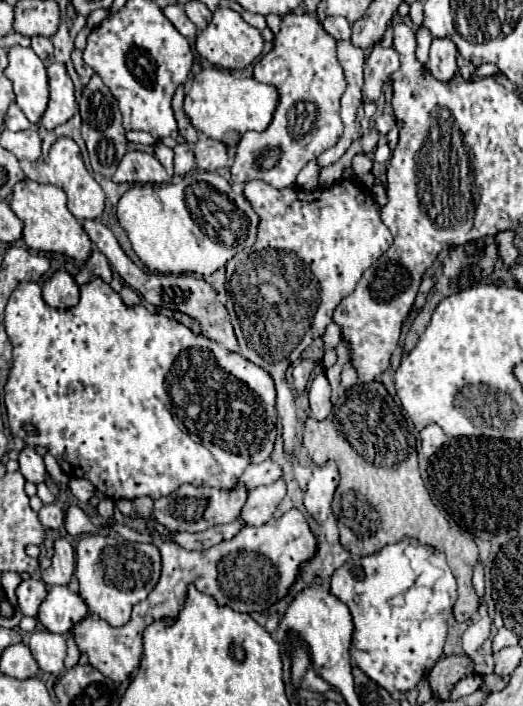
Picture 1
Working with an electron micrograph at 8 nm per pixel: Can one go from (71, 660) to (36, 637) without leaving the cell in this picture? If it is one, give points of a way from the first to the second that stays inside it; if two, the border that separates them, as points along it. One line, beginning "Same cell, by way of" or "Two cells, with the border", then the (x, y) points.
Two cells, with the border (64, 670), (64, 661), (67, 653), (65, 636)

